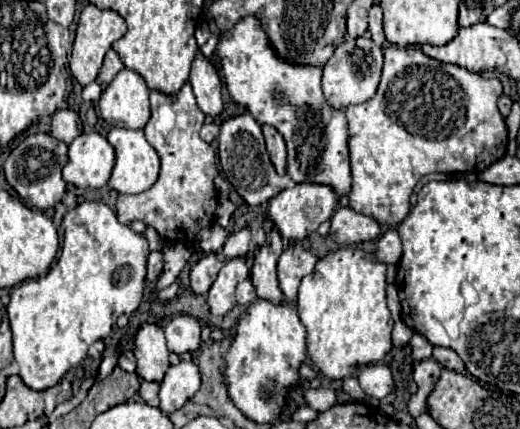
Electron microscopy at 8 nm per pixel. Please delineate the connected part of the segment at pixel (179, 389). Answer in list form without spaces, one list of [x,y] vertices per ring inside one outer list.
[[[180,361],[178,365],[170,365],[162,383],[160,383],[160,409],[164,413],[172,413],[180,409],[200,387],[200,373],[196,363]]]

